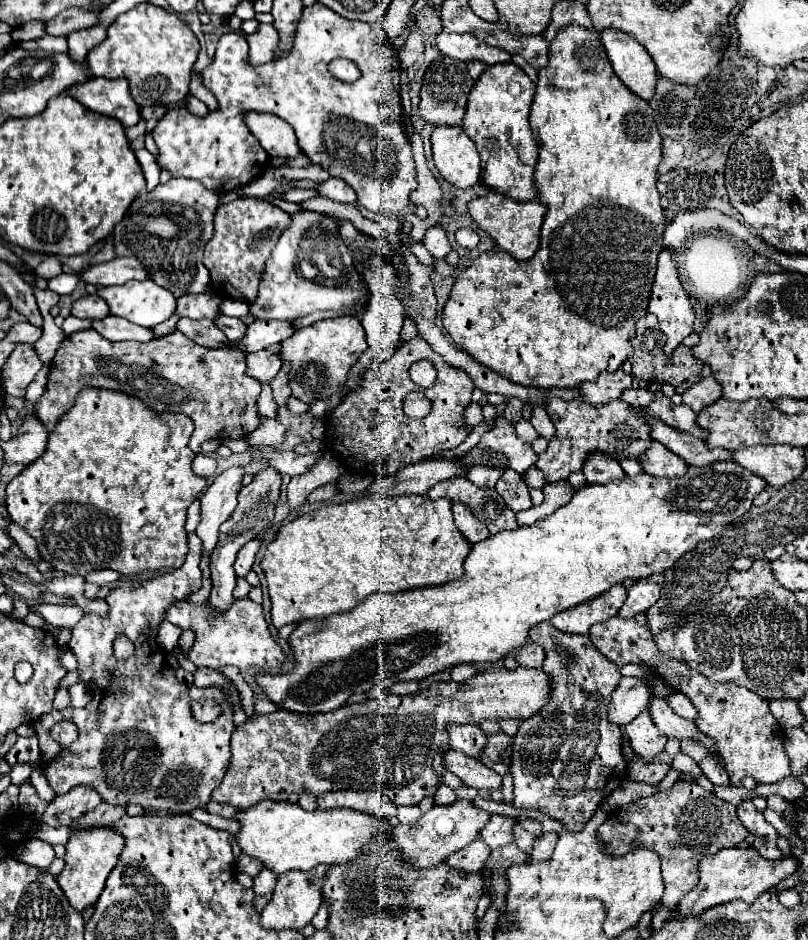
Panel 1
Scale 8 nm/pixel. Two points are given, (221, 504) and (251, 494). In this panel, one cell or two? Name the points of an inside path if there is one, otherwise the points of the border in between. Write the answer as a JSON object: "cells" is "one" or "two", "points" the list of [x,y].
{"cells":"two","points":[[219,532],[222,523],[225,523],[226,519],[230,518],[230,515],[232,515],[237,507],[237,498],[243,487]]}

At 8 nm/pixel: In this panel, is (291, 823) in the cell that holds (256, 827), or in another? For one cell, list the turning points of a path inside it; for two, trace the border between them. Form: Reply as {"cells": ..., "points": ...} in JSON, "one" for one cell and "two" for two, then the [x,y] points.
{"cells":"one","points":[[273,821]]}

